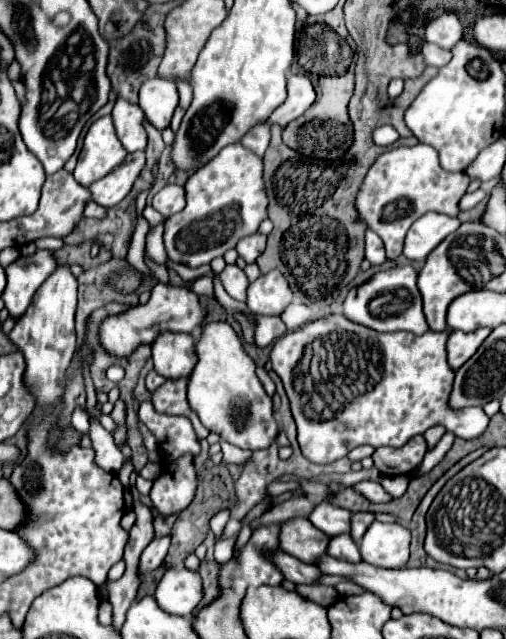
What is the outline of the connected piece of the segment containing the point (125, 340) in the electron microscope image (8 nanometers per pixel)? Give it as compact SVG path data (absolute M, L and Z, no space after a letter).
M157 284L151 290L151 298L145 306L133 306L131 310L119 314L119 316L109 316L103 320L99 336L103 348L117 356L125 358L129 356L139 344L151 344L155 336L163 330L171 332L193 332L195 326L199 326L207 316L207 308L201 306L201 296L195 294L189 286L173 286L173 284Z

